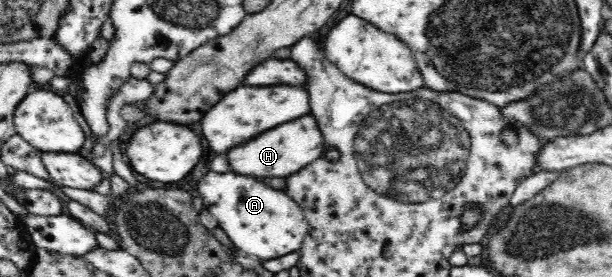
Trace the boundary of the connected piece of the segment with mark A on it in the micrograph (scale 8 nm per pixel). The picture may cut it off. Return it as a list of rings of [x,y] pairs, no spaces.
[[[210,171],[203,176],[197,191],[204,208],[219,221],[234,246],[243,255],[261,261],[279,258],[301,248],[308,232],[302,207],[283,191],[266,186],[263,181],[251,176],[239,176],[235,172]]]

